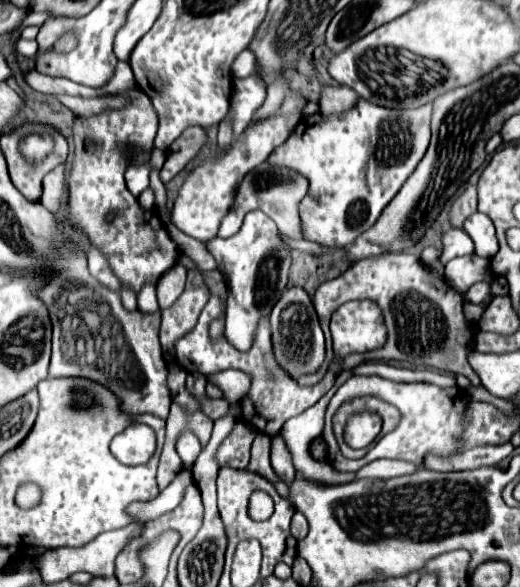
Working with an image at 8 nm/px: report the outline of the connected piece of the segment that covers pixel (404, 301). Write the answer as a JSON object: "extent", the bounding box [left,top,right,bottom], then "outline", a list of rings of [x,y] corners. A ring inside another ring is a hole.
{"extent":[299,254,481,386],"outline":[[[381,254],[373,258],[363,258],[351,264],[351,268],[333,282],[325,282],[323,288],[317,288],[315,310],[319,312],[321,328],[327,334],[327,354],[325,354],[325,364],[321,364],[317,372],[299,378],[301,386],[313,386],[323,380],[329,362],[333,358],[331,336],[329,336],[331,314],[341,304],[359,298],[369,298],[379,304],[385,316],[389,338],[383,348],[371,350],[367,354],[347,356],[343,360],[343,368],[355,368],[367,360],[401,360],[415,366],[433,366],[453,374],[463,374],[473,382],[473,386],[481,386],[479,376],[473,374],[473,368],[467,362],[475,344],[475,326],[465,318],[463,306],[457,308],[457,292],[451,286],[447,286],[443,280],[433,276],[429,268],[425,268],[425,264],[411,254]]]}

